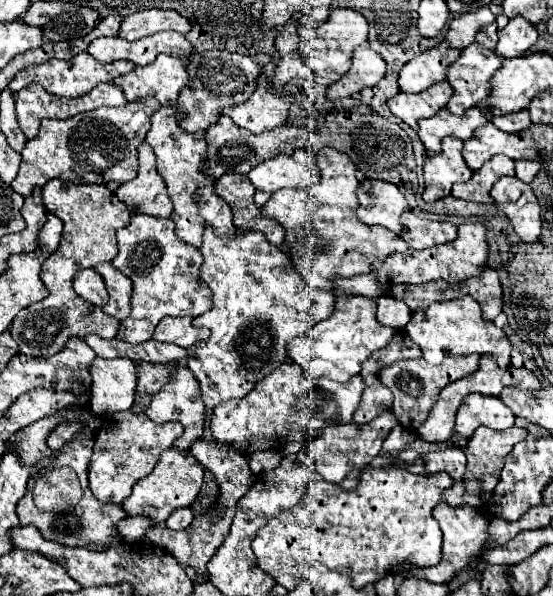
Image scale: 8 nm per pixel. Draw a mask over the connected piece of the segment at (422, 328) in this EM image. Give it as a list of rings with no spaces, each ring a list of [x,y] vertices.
[[[464,296],[458,300],[448,302],[434,302],[428,310],[412,314],[410,322],[406,324],[406,332],[410,338],[420,346],[426,362],[432,364],[434,358],[446,356],[466,356],[466,354],[494,354],[498,356],[500,366],[510,366],[510,340],[502,328],[494,322],[482,320],[482,310],[474,298]]]

